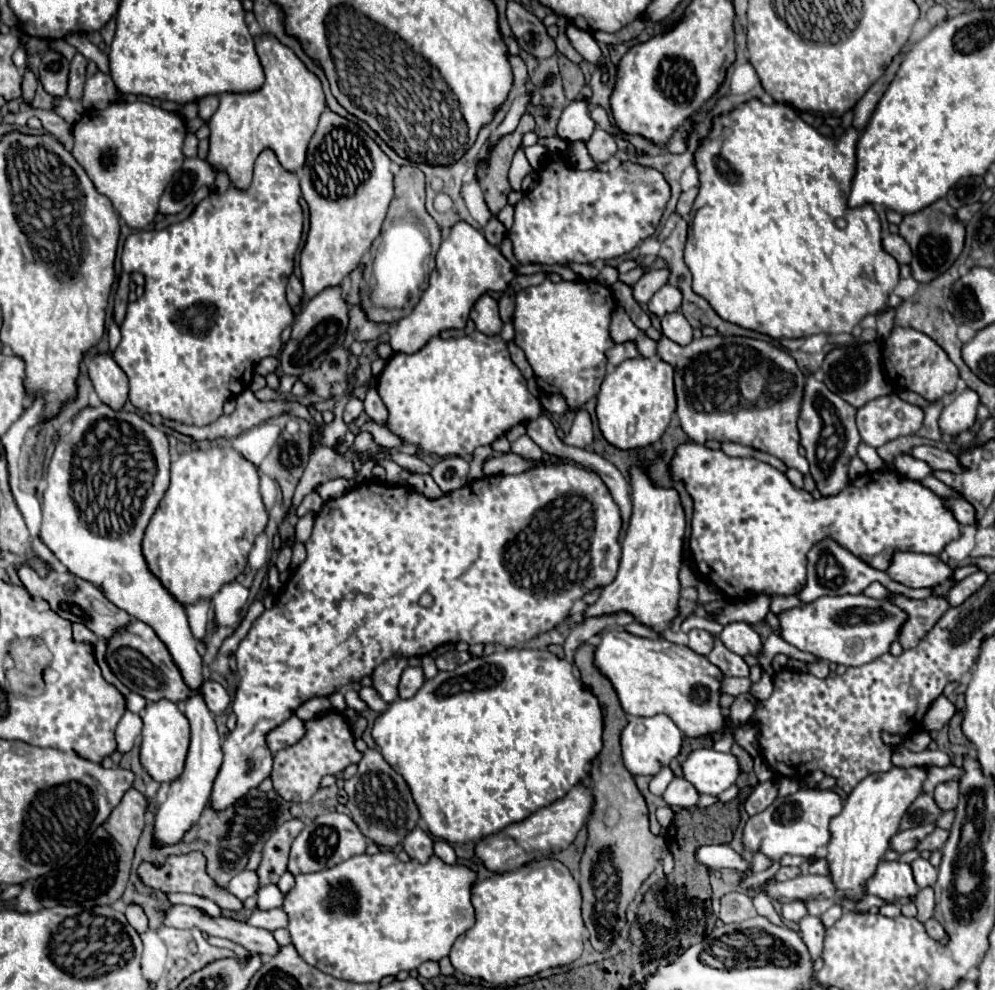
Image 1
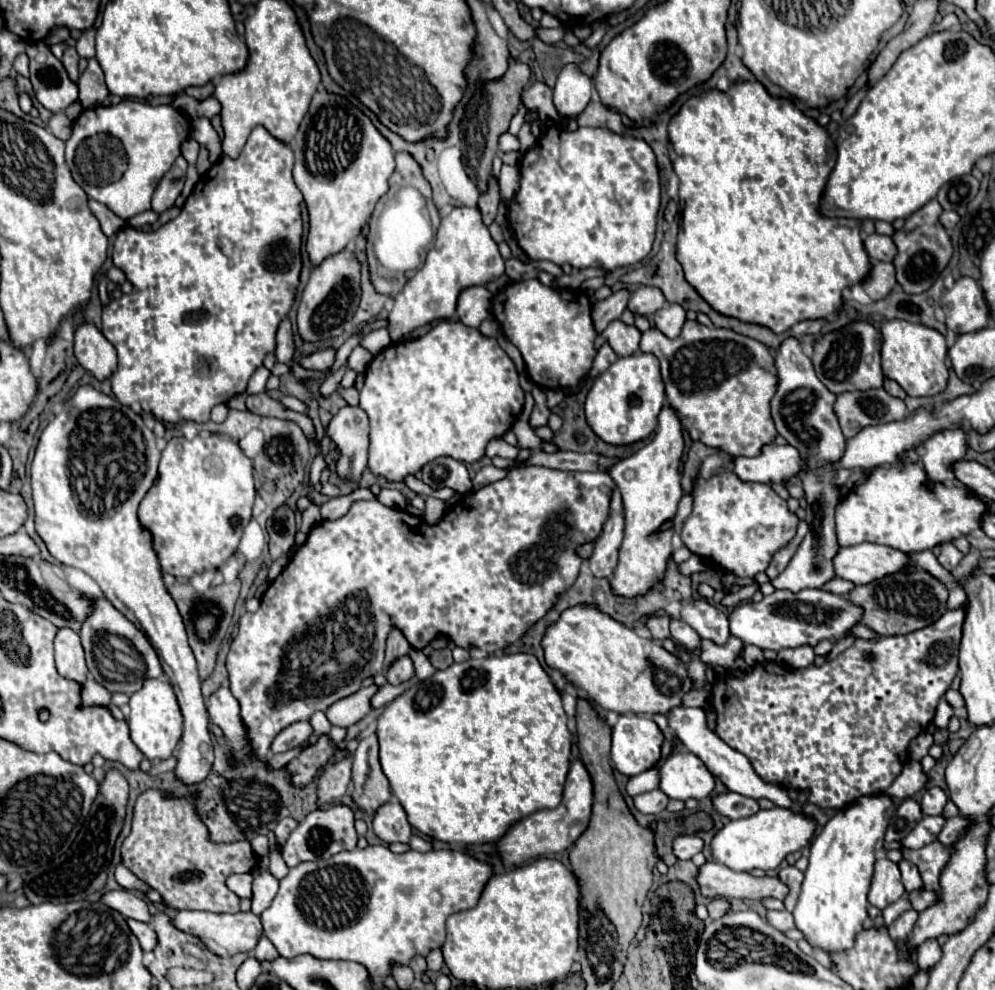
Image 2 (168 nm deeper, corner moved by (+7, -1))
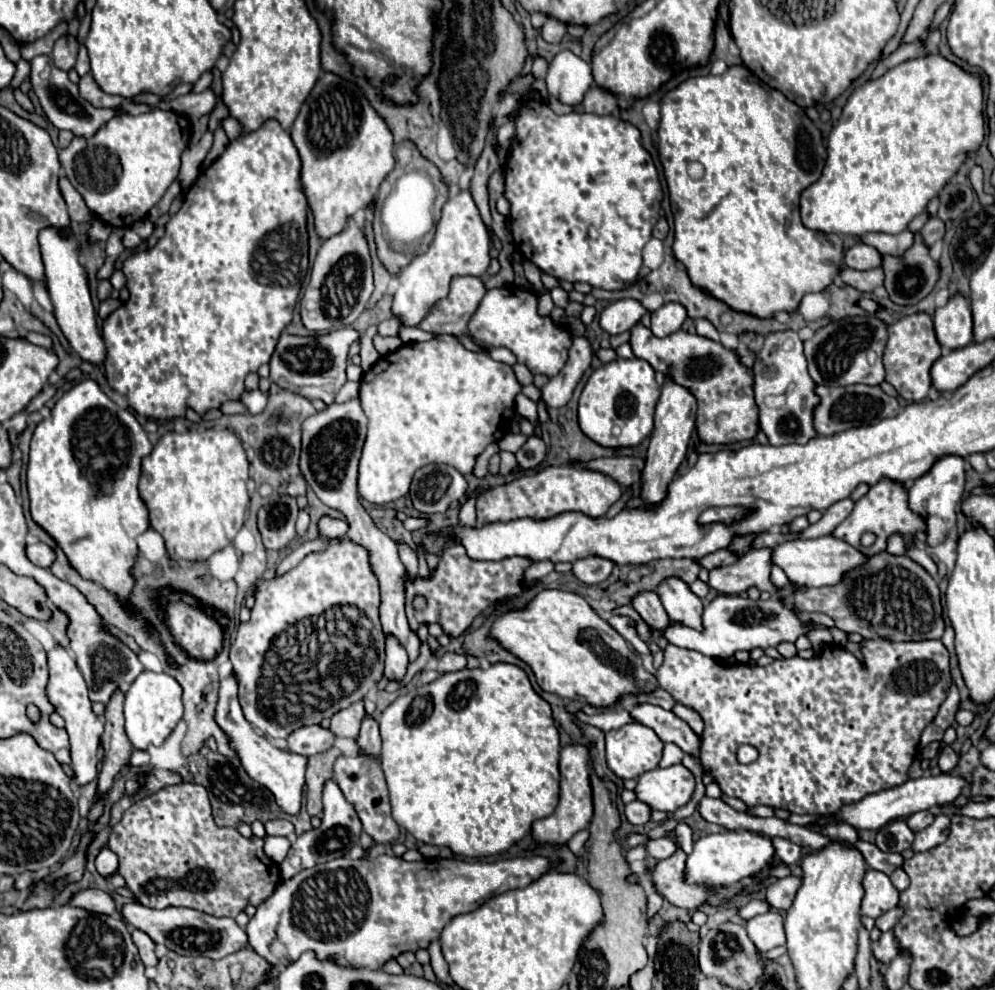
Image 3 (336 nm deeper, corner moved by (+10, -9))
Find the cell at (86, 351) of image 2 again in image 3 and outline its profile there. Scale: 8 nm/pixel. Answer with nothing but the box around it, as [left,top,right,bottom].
[39,227,107,365]

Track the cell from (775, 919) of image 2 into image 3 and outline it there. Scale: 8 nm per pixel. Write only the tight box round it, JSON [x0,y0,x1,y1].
[745,909,785,953]

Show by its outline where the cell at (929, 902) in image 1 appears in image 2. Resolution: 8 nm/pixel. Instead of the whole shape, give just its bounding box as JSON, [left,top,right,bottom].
[888,909,918,941]

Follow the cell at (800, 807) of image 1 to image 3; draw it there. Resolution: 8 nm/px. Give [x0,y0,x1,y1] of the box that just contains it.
[687,831,773,887]

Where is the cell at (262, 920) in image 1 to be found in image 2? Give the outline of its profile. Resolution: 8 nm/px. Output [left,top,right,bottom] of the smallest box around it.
[170,911,262,957]

